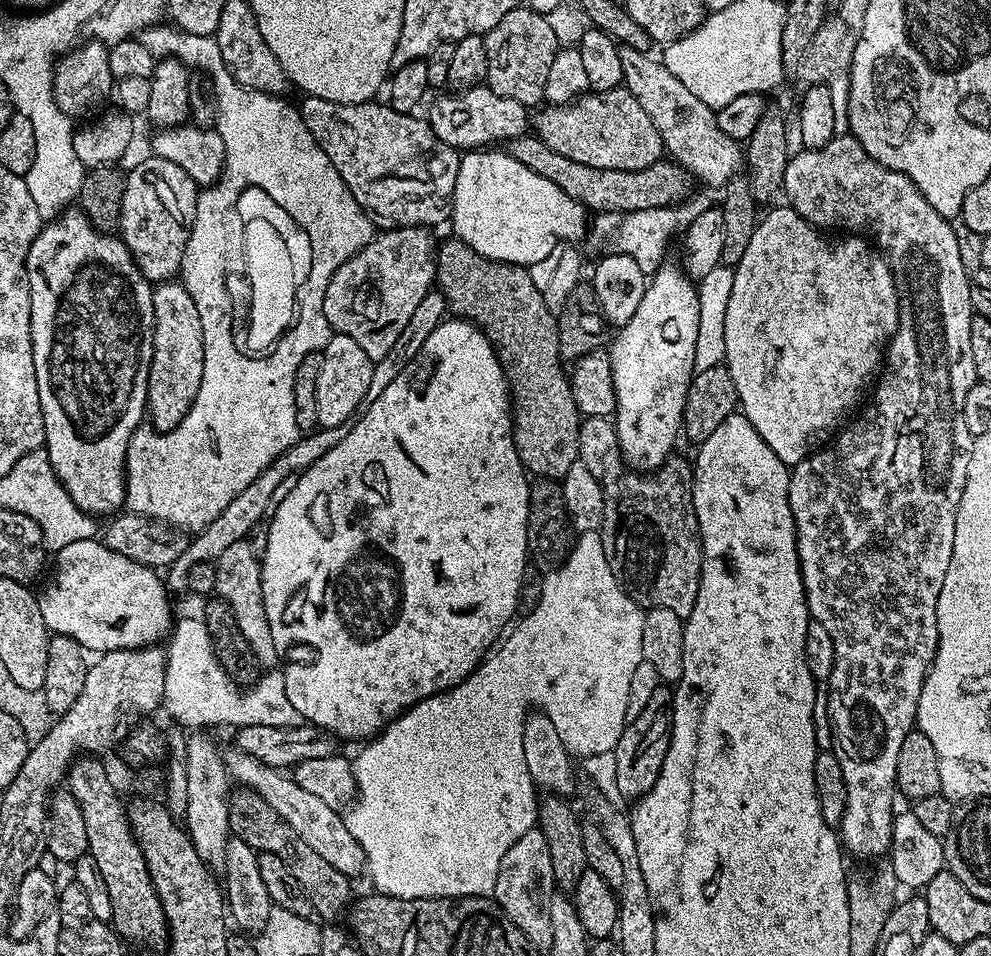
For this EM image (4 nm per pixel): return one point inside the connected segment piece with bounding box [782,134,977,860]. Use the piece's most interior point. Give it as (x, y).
(874, 512)

